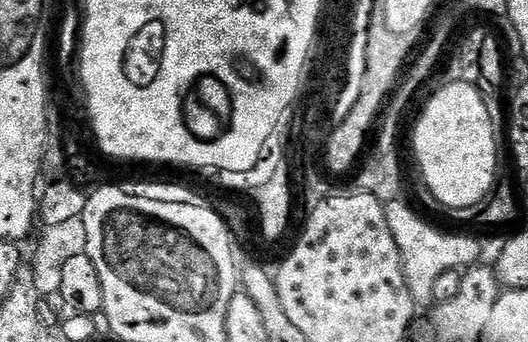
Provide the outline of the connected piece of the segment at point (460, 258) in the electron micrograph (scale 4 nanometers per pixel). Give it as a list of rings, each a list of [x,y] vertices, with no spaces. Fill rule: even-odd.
[[[404,199],[387,202],[386,223],[390,223],[390,231],[394,231],[394,243],[398,243],[398,251],[402,255],[406,283],[410,287],[410,295],[418,307],[433,304],[434,282],[437,281],[438,275],[451,269],[467,270],[481,260],[475,236],[444,233],[425,218],[424,221],[404,202]]]

